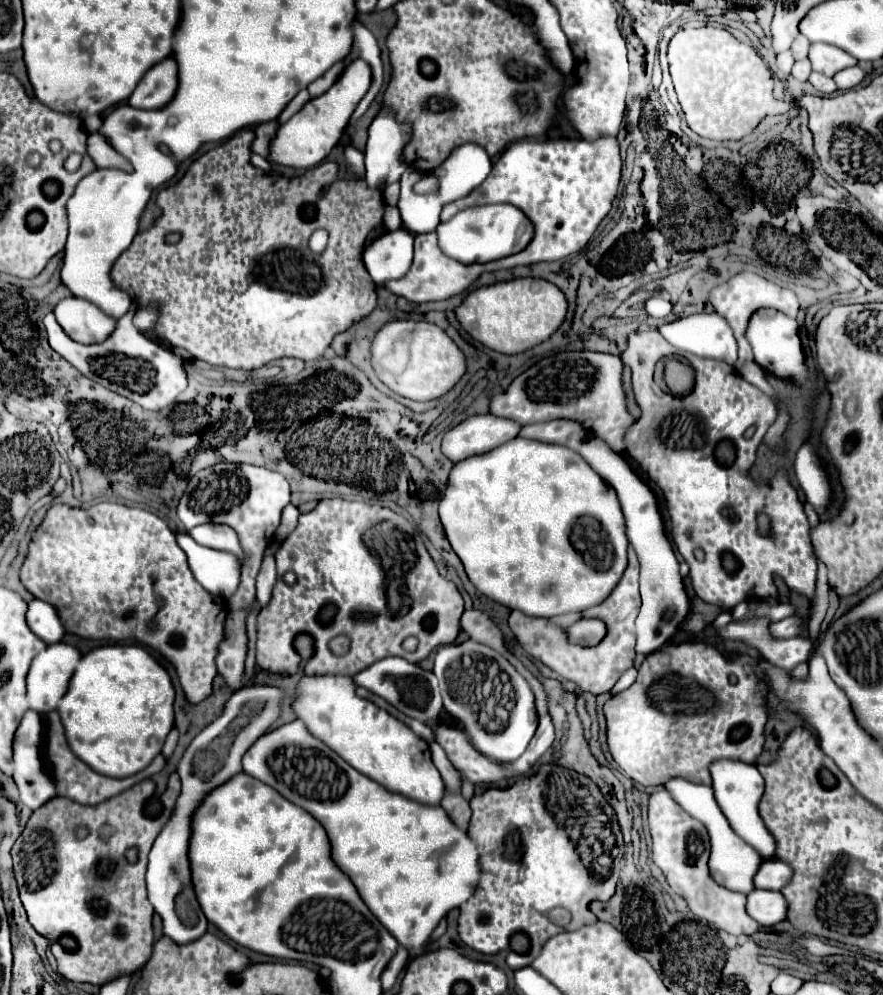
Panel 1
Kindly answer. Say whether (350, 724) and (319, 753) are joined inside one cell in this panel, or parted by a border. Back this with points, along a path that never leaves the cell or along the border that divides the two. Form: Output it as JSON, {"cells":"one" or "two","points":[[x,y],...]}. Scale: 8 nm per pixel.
{"cells":"two","points":[[299,718],[305,722],[305,725],[315,737],[324,741],[333,751],[336,751],[342,758],[345,758],[349,765],[352,765],[359,771]]}

